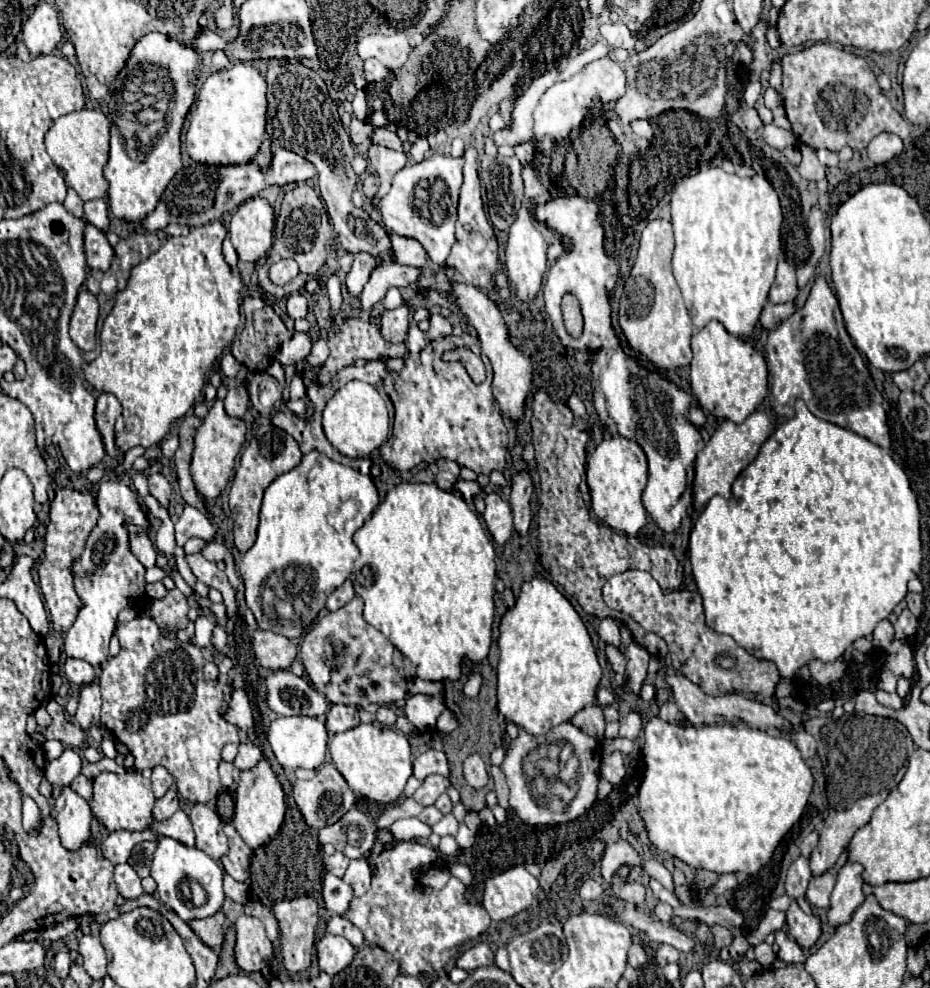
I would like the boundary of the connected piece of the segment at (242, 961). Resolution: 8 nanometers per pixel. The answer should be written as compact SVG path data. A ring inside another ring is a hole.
M243 914L237 918L235 928L237 928L235 960L239 968L245 972L261 971L268 965L273 955L272 943L265 934L261 920Z

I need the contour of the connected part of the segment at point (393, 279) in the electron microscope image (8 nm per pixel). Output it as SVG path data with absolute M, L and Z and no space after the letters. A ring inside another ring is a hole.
M391 264L391 266L377 266L359 298L359 306L363 312L369 312L379 300L383 300L385 292L395 286L395 288L407 288L417 282L421 276L421 268L411 268L403 264Z

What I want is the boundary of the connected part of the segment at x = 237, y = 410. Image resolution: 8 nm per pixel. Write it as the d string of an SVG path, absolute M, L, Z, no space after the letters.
M243 386L243 390L231 388L227 392L227 396L225 396L225 410L227 410L227 414L243 418L247 408L249 408L249 392L247 392L247 388L245 386Z

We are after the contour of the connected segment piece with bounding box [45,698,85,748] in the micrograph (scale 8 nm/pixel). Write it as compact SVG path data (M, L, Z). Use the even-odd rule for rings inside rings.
M49 698L45 708L51 716L51 724L47 726L45 736L49 740L59 740L59 742L63 742L65 746L71 746L71 748L83 748L85 746L85 732L81 728L75 728L75 724L71 720L65 722L63 706L59 706L55 702L55 698Z

